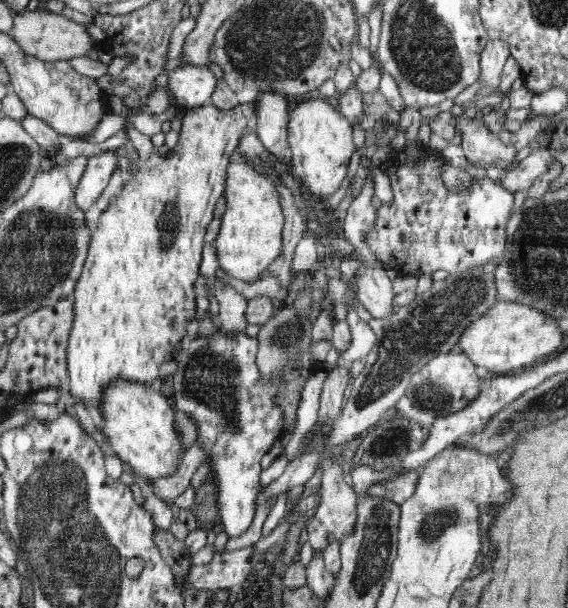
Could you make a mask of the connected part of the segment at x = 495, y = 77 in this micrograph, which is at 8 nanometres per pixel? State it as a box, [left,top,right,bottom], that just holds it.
[478,39,511,86]

